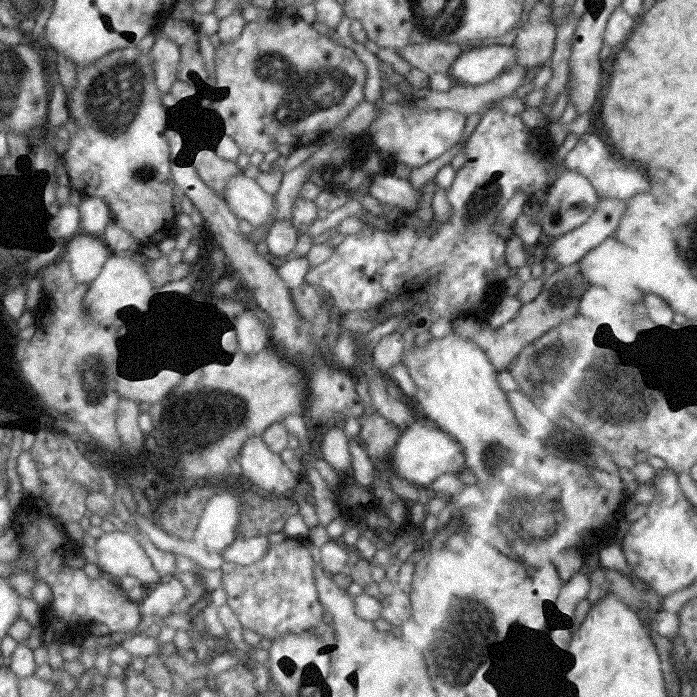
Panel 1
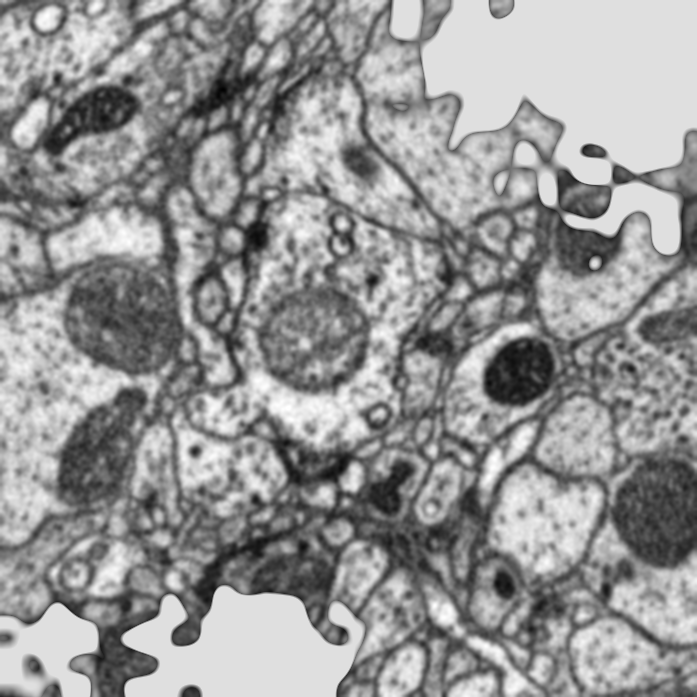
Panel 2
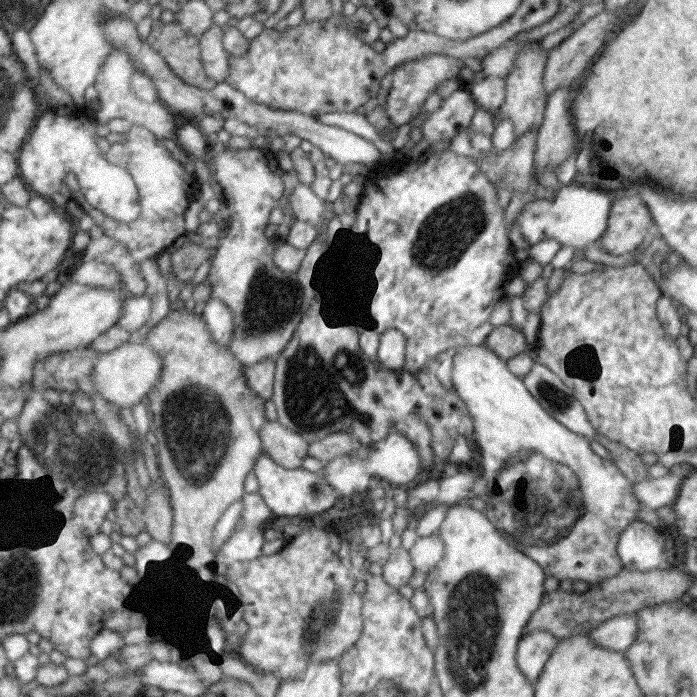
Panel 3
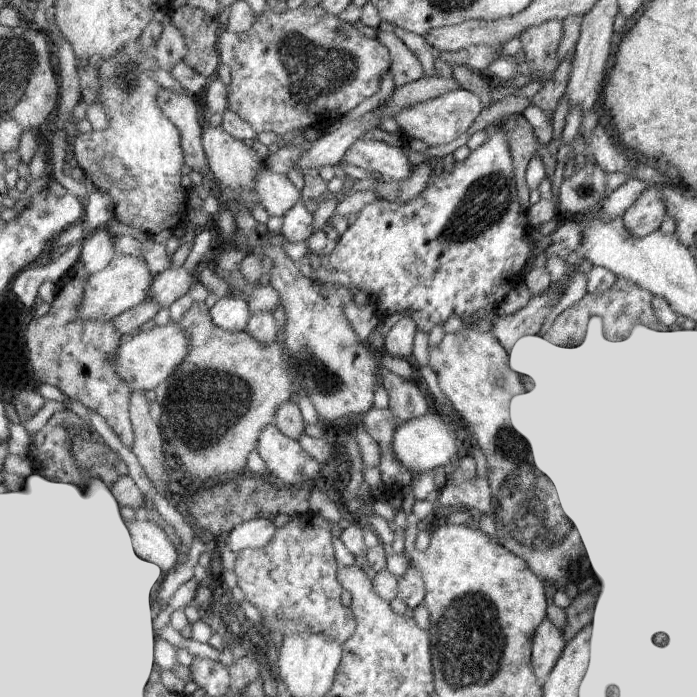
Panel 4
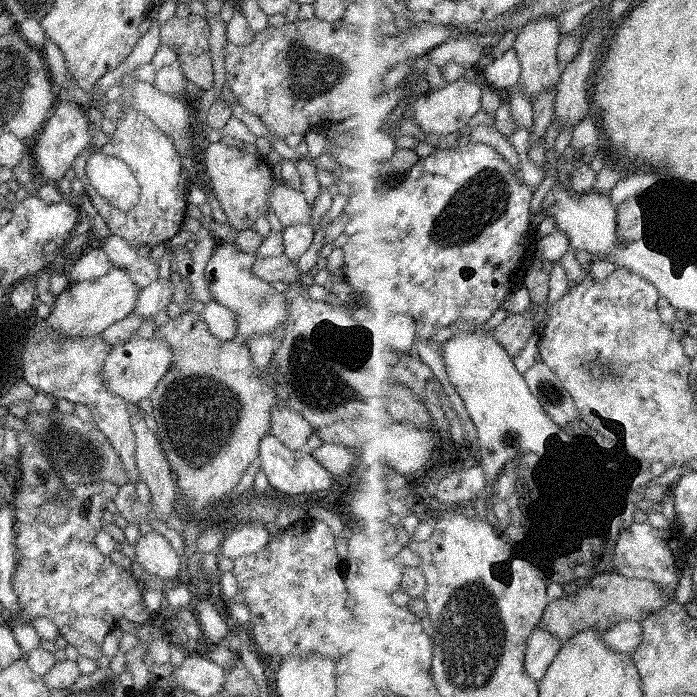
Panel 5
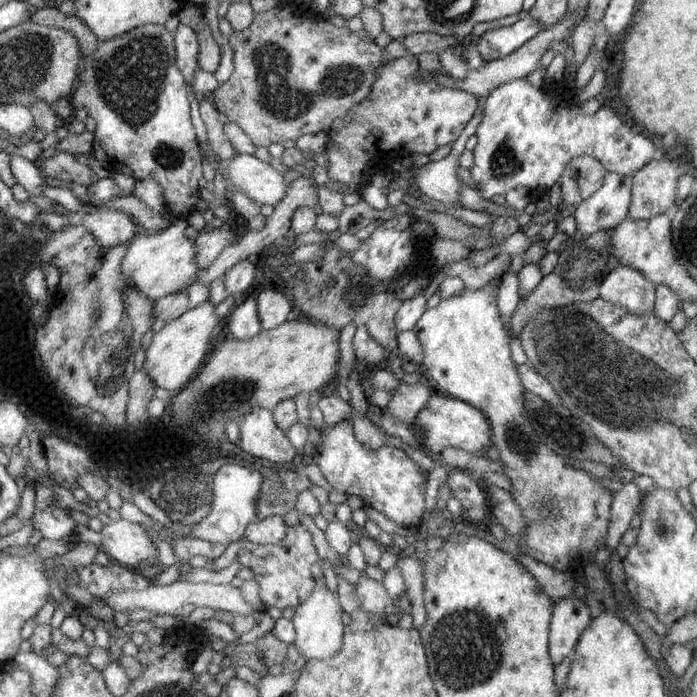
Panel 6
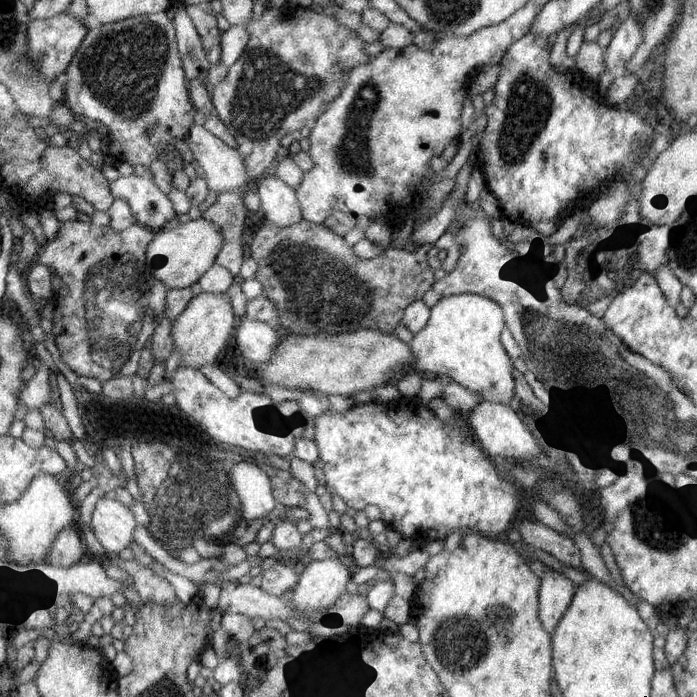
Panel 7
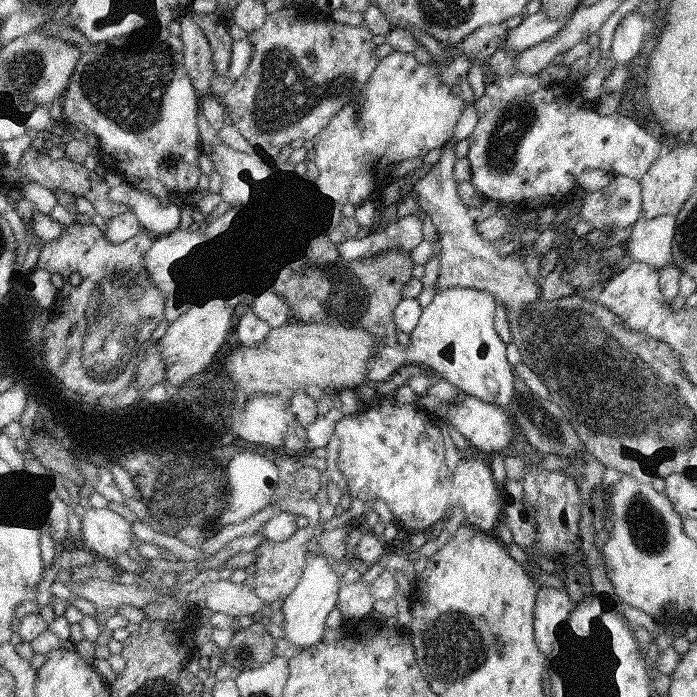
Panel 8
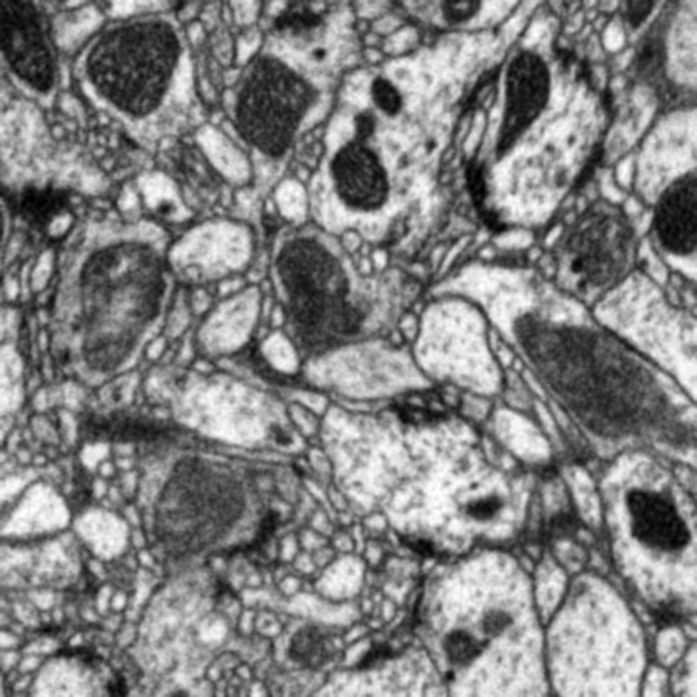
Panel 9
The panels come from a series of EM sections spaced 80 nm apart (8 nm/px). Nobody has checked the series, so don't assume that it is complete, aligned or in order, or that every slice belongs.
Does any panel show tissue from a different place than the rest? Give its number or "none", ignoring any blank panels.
2

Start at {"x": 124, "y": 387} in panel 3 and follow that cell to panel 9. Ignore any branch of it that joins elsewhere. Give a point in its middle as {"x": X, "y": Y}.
{"x": 226, "y": 331}

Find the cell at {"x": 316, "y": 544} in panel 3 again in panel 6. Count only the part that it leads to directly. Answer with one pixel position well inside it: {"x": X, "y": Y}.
{"x": 286, "y": 574}

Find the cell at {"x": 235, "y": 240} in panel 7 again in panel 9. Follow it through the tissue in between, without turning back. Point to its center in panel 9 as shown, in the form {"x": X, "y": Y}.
{"x": 290, "y": 88}

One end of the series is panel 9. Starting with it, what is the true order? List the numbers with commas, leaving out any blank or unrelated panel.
9, 7, 8, 6, 1, 4, 5, 3

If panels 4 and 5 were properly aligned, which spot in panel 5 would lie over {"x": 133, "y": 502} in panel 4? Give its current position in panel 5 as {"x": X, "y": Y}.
{"x": 133, "y": 508}

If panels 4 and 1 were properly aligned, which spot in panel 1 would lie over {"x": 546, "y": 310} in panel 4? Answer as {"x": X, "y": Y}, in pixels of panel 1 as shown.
{"x": 533, "y": 328}

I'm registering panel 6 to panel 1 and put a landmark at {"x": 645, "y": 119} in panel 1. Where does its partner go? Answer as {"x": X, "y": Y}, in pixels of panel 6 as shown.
{"x": 648, "y": 92}

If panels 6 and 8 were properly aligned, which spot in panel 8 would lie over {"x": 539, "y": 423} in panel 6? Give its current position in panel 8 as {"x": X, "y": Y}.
{"x": 535, "y": 422}

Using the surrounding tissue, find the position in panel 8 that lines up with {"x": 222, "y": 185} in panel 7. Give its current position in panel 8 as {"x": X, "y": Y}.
{"x": 233, "y": 190}

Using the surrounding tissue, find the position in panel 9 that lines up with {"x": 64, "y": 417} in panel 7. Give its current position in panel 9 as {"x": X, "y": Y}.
{"x": 54, "y": 431}

